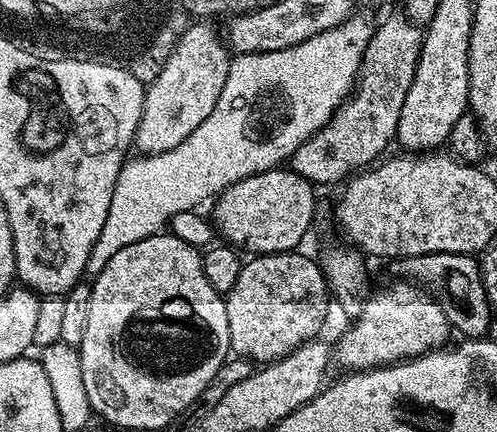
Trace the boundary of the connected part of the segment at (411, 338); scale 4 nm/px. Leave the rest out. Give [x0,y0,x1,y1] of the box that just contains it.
[331,282,451,371]

